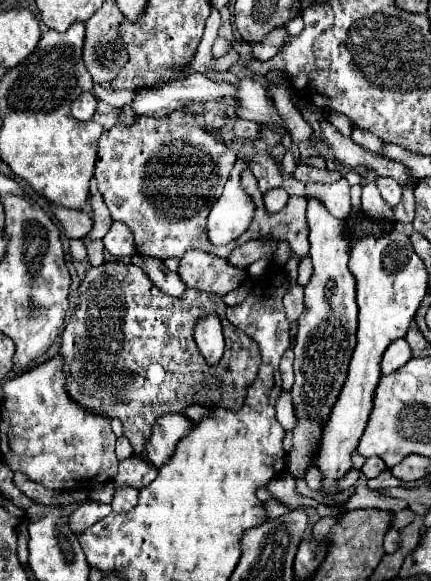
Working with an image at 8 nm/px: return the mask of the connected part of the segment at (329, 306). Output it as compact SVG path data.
M308 197L306 209L310 225L310 259L314 265L314 275L304 287L306 309L300 315L296 347L294 347L294 373L296 383L292 387L294 409L298 425L292 431L294 449L288 453L286 471L292 477L304 477L306 469L312 465L312 453L318 447L322 425L326 423L336 395L340 393L348 363L356 345L356 327L358 327L358 305L356 305L356 279L348 269L348 227L344 219L336 219L328 213L320 199Z

